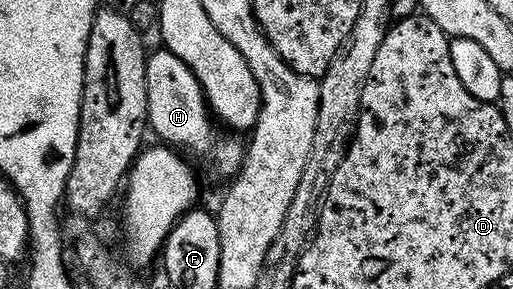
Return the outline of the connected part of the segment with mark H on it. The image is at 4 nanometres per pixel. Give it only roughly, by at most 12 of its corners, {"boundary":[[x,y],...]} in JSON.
{"boundary":[[169,49],[146,57],[148,124],[231,178],[245,146],[223,137],[196,76]]}

